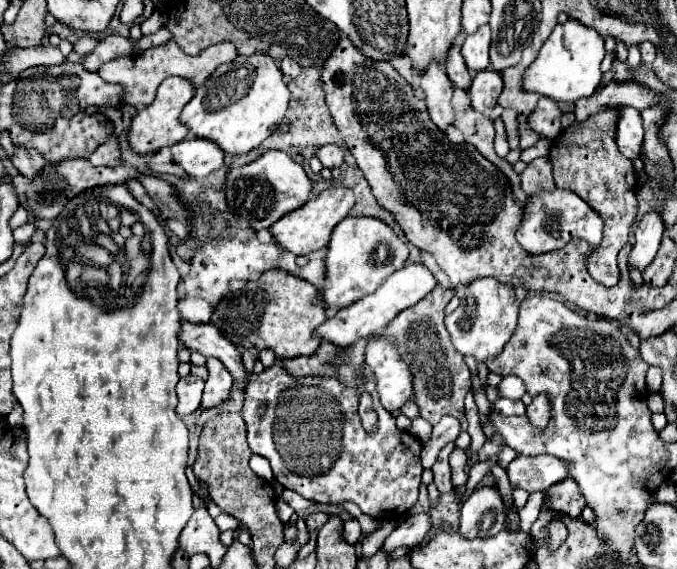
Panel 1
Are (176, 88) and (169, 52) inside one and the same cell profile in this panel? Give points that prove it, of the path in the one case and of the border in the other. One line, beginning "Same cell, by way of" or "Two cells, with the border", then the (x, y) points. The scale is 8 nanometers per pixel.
Two cells, with the border (139, 109), (152, 103), (160, 83), (163, 83), (164, 79), (168, 77), (178, 76), (186, 78), (197, 88)

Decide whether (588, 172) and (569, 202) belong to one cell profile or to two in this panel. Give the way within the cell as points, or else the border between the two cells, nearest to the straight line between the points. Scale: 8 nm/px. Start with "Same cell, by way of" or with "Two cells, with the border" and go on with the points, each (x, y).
Two cells, with the border (557, 188), (576, 193), (594, 211), (597, 211), (597, 214), (600, 214), (600, 217), (604, 220), (602, 243), (600, 243), (596, 250), (592, 251)

